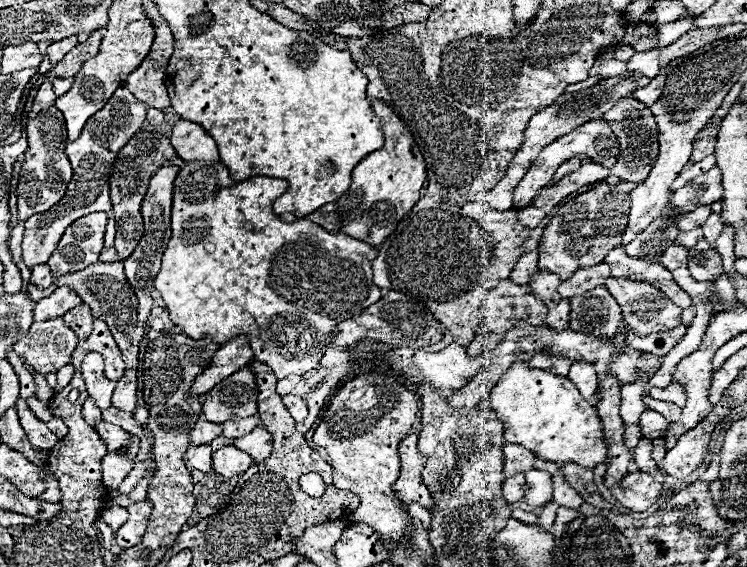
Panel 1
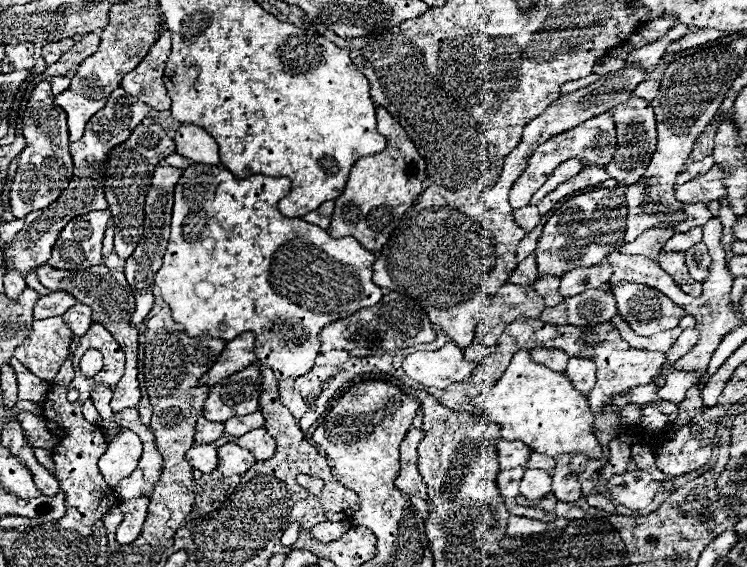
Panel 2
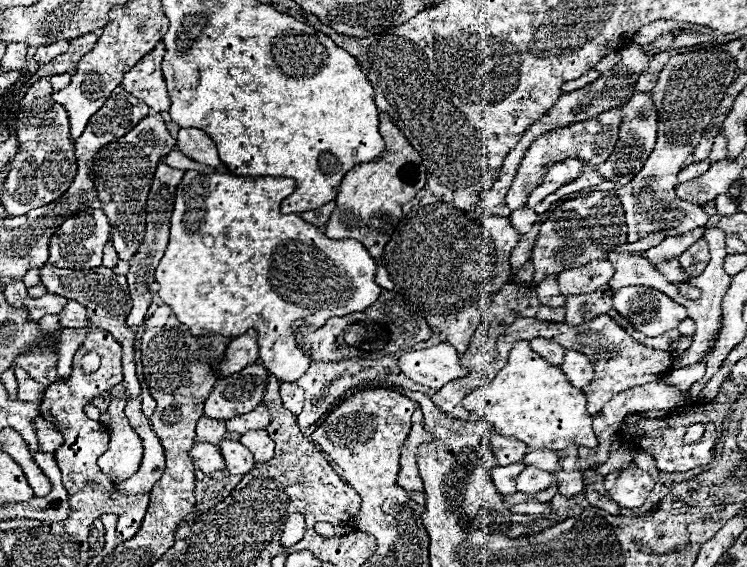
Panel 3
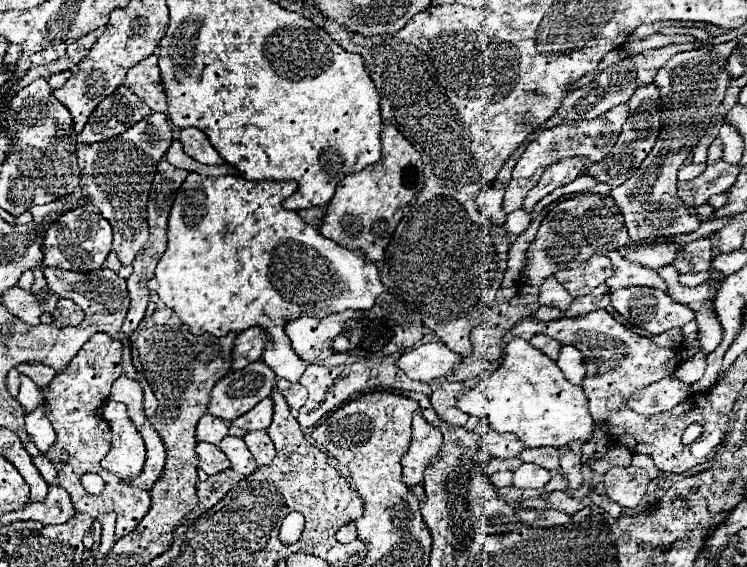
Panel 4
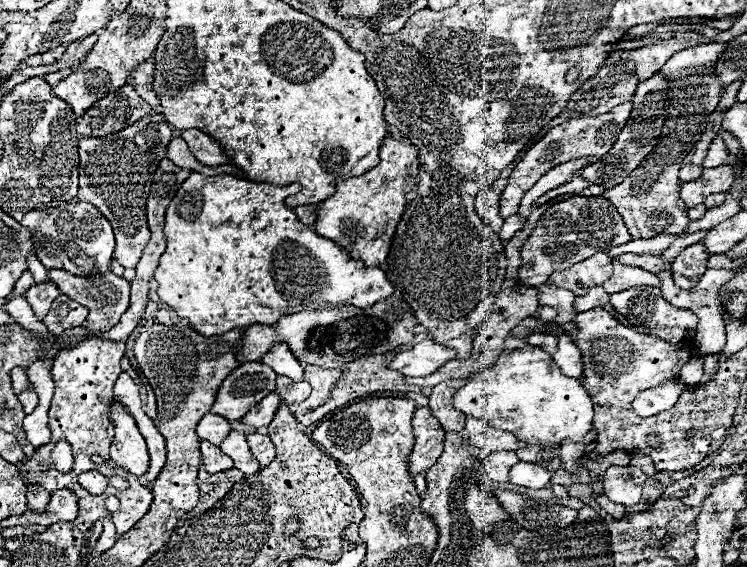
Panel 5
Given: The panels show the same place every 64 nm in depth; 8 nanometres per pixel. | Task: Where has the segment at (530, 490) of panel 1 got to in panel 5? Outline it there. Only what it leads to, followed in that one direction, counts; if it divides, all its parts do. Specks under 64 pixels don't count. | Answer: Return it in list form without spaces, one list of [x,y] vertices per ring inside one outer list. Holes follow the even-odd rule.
[[[518,462],[510,470],[510,482],[512,484],[532,488],[532,490],[546,488],[550,478],[552,478],[552,472],[544,470],[542,466],[532,466],[530,462]]]

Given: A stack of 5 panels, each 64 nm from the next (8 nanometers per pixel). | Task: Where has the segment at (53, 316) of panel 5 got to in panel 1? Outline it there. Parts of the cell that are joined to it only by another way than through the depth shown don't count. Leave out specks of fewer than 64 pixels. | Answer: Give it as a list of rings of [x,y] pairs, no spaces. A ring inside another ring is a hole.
[[[80,304],[80,306],[76,306],[76,308],[72,308],[70,312],[66,312],[64,316],[62,316],[62,320],[66,322],[66,326],[70,326],[72,330],[74,330],[74,334],[80,338],[80,340],[84,340],[84,338],[88,338],[88,334],[92,332],[92,314],[90,314],[90,306],[86,306],[86,304]]]

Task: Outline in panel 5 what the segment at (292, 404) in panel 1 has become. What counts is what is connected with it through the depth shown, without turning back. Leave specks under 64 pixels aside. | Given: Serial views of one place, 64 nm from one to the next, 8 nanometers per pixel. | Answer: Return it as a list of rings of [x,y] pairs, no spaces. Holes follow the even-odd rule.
[[[278,376],[276,382],[276,392],[286,400],[286,402],[302,402],[310,394],[310,384],[308,382],[294,382],[286,376]]]

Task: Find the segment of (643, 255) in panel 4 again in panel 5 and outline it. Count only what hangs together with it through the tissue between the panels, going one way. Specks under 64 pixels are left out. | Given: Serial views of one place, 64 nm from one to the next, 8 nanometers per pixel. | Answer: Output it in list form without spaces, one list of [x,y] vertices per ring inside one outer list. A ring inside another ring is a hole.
[[[622,254],[622,256],[618,256],[618,260],[620,262],[624,262],[624,264],[630,264],[630,266],[640,266],[640,268],[644,268],[644,270],[648,270],[648,272],[664,272],[666,268],[664,266],[668,266],[668,262],[664,262],[660,256],[636,256],[636,254]]]

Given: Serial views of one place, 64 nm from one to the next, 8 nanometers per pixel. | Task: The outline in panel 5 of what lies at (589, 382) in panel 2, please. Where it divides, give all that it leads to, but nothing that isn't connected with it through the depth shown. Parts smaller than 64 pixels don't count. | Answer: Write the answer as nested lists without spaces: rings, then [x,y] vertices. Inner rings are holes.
[[[566,334],[558,336],[558,350],[552,354],[552,358],[566,376],[580,378],[582,356],[580,356],[580,348],[570,340],[570,336],[566,336]]]

